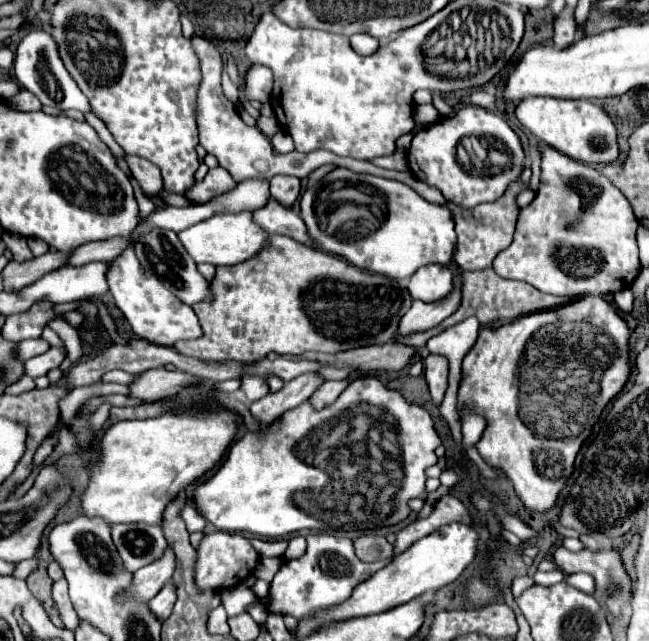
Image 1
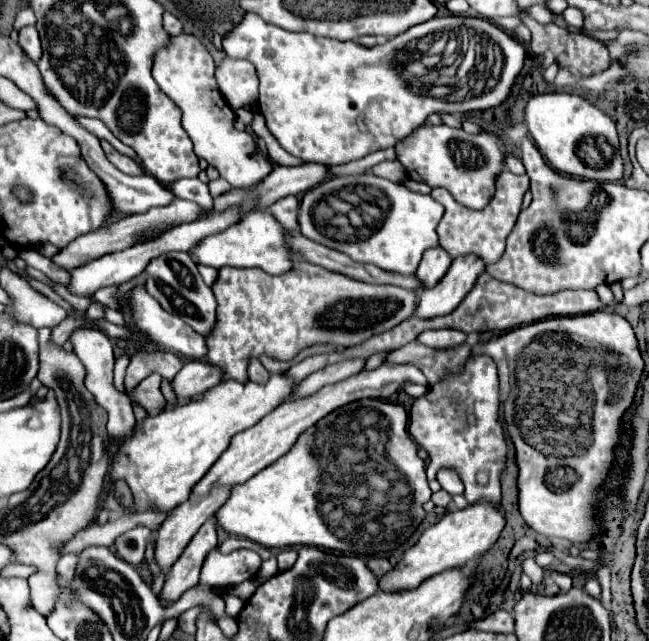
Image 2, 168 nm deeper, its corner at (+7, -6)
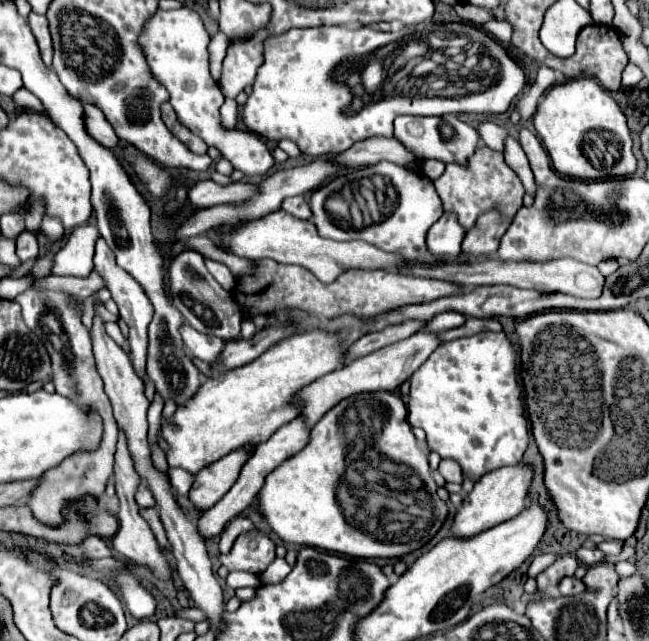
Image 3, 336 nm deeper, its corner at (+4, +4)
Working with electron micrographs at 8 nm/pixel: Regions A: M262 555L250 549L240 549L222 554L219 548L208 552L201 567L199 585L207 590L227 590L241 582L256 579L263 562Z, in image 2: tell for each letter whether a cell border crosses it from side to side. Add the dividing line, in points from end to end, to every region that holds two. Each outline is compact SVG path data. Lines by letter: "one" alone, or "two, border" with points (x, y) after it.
A: one

